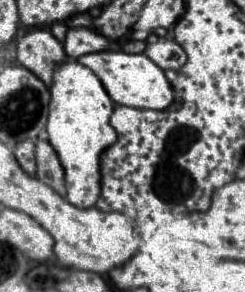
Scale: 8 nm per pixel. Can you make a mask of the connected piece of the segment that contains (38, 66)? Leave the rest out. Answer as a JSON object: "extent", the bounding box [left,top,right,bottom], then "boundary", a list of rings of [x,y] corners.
{"extent":[17,29,67,85],"boundary":[[[47,29],[27,31],[17,41],[17,59],[31,73],[35,73],[45,85],[51,85],[53,65],[67,59],[63,43]]]}

